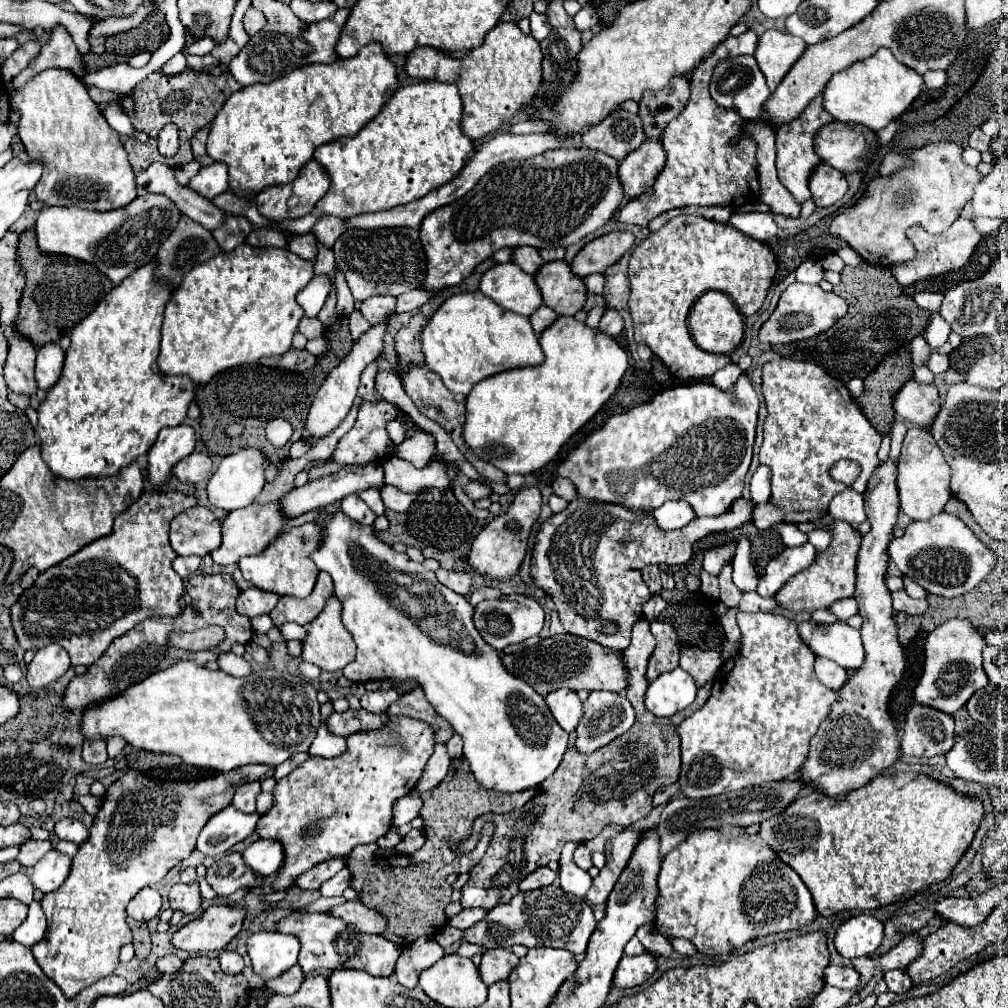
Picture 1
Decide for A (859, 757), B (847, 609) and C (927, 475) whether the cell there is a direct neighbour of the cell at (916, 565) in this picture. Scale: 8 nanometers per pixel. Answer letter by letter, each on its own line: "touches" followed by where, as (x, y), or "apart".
A: touches (887, 550)
B: apart
C: touches (929, 518)

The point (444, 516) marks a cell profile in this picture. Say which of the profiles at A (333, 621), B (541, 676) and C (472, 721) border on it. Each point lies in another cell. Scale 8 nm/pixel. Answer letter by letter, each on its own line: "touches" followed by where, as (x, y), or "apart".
A: apart
B: apart
C: touches (380, 539)

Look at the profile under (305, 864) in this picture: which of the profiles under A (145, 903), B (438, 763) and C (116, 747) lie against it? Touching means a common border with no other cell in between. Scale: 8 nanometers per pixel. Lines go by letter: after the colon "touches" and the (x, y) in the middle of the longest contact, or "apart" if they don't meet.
A: apart
B: touches (424, 767)
C: apart

